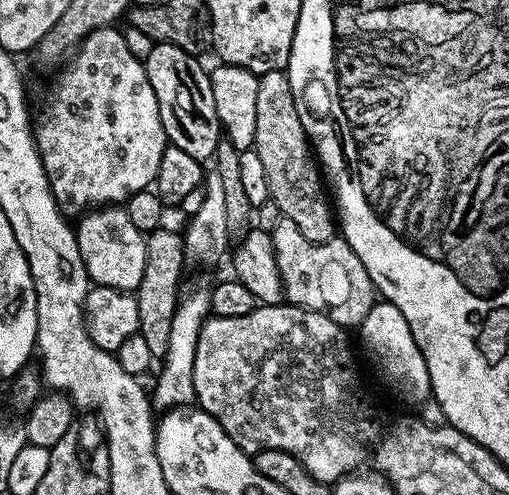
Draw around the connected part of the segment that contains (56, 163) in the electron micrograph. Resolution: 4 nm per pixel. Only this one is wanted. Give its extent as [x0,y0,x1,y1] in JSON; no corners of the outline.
[33,26,169,216]

